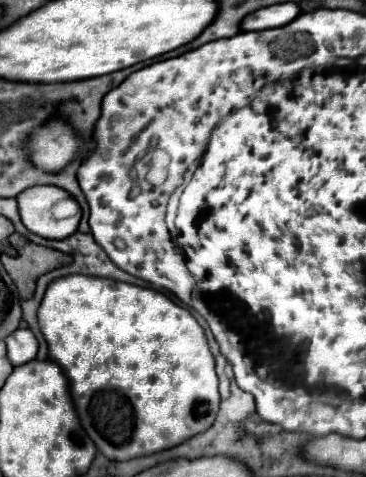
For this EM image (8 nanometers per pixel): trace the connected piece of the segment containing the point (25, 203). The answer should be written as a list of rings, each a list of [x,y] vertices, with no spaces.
[[[31,187],[17,195],[19,213],[23,219],[23,225],[45,239],[65,239],[73,235],[79,227],[81,210],[69,219],[55,219],[53,208],[63,199],[71,197],[67,191],[59,187]]]

